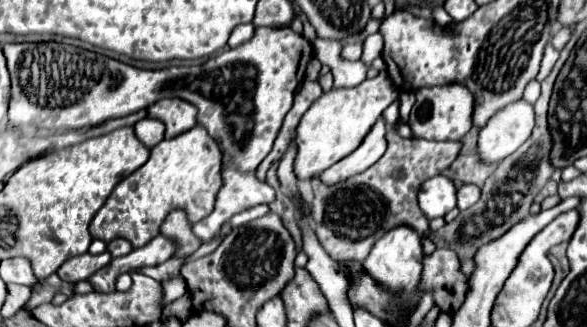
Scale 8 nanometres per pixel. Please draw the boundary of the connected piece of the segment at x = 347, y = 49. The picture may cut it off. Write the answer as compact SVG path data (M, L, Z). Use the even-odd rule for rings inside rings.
M357 42L357 44L345 44L343 50L341 50L341 58L343 60L359 60L361 50L363 50L361 42Z

